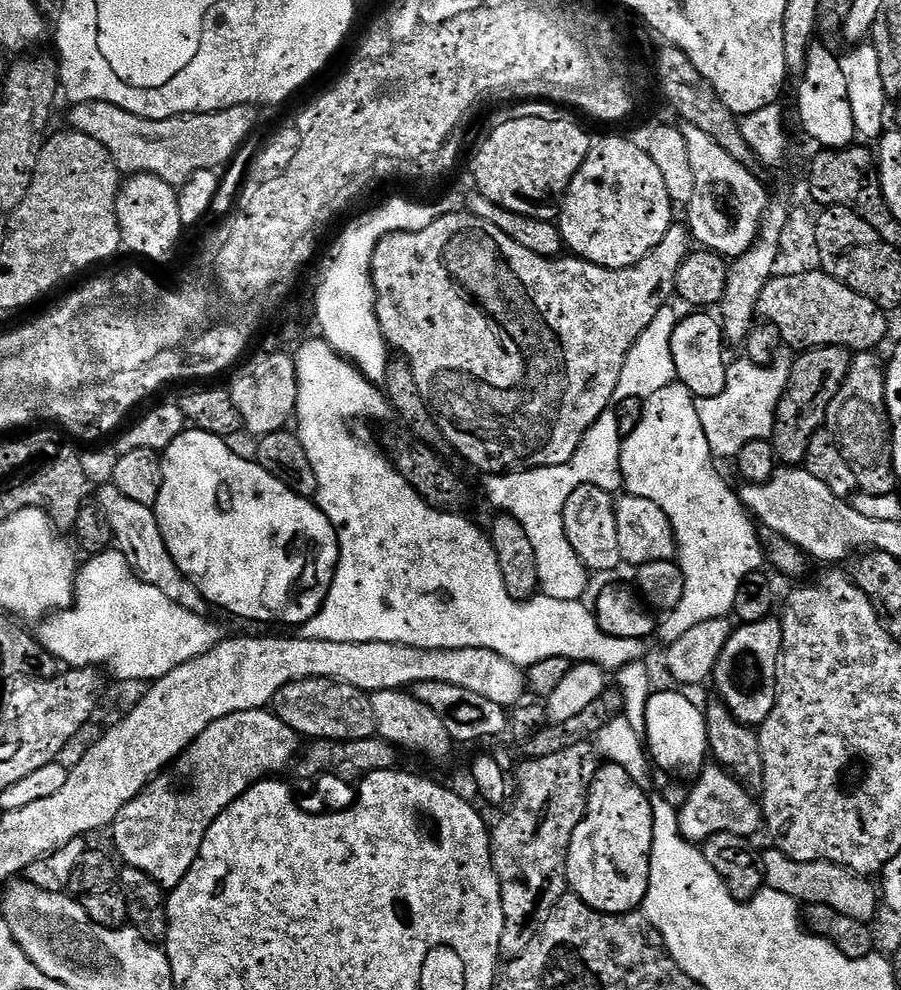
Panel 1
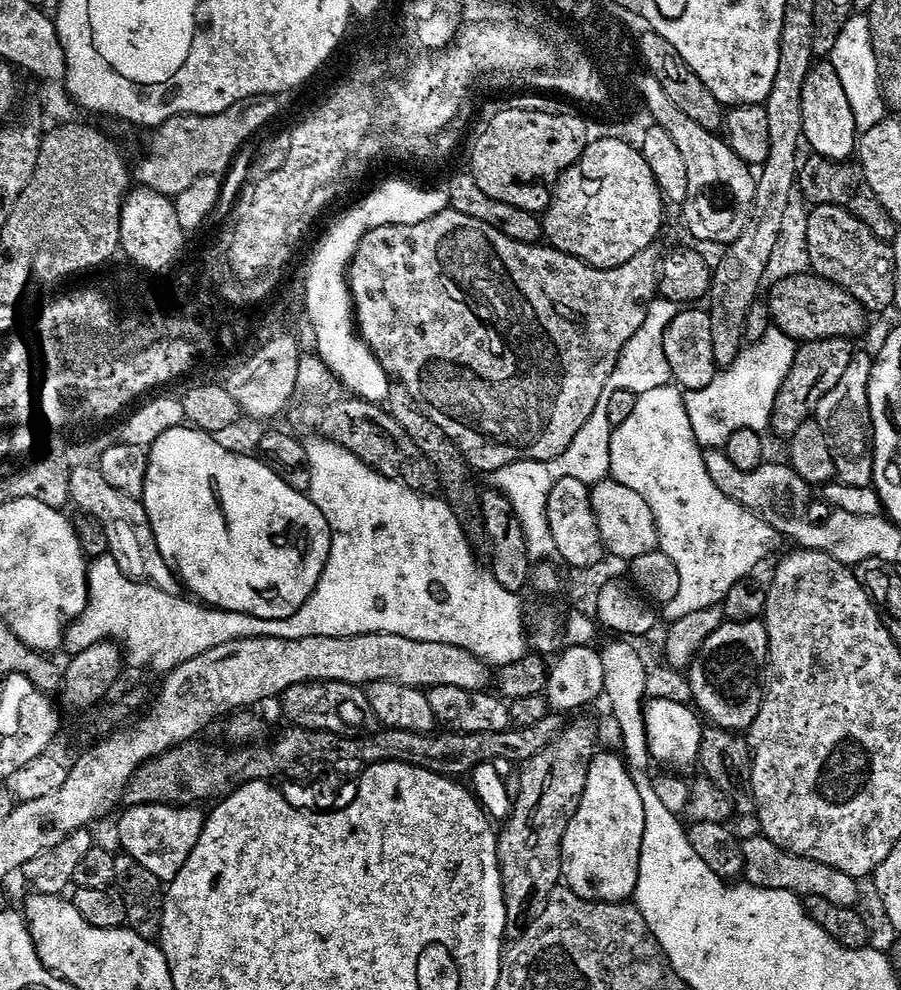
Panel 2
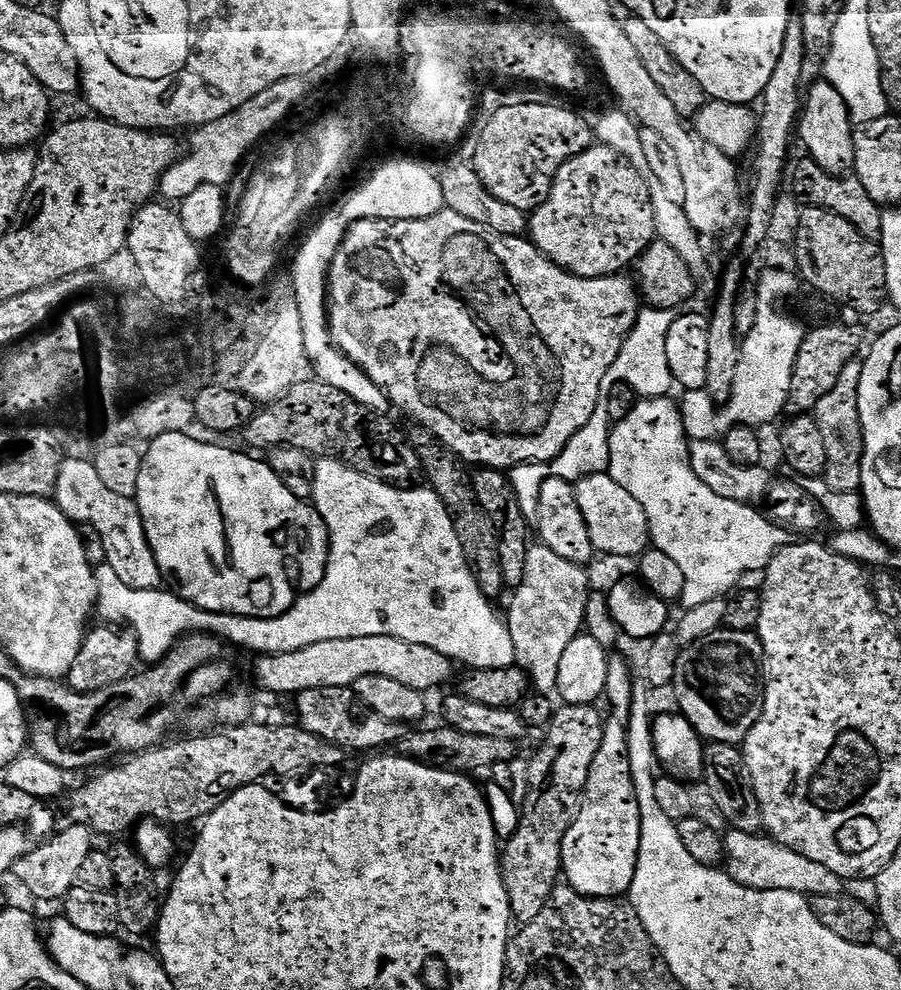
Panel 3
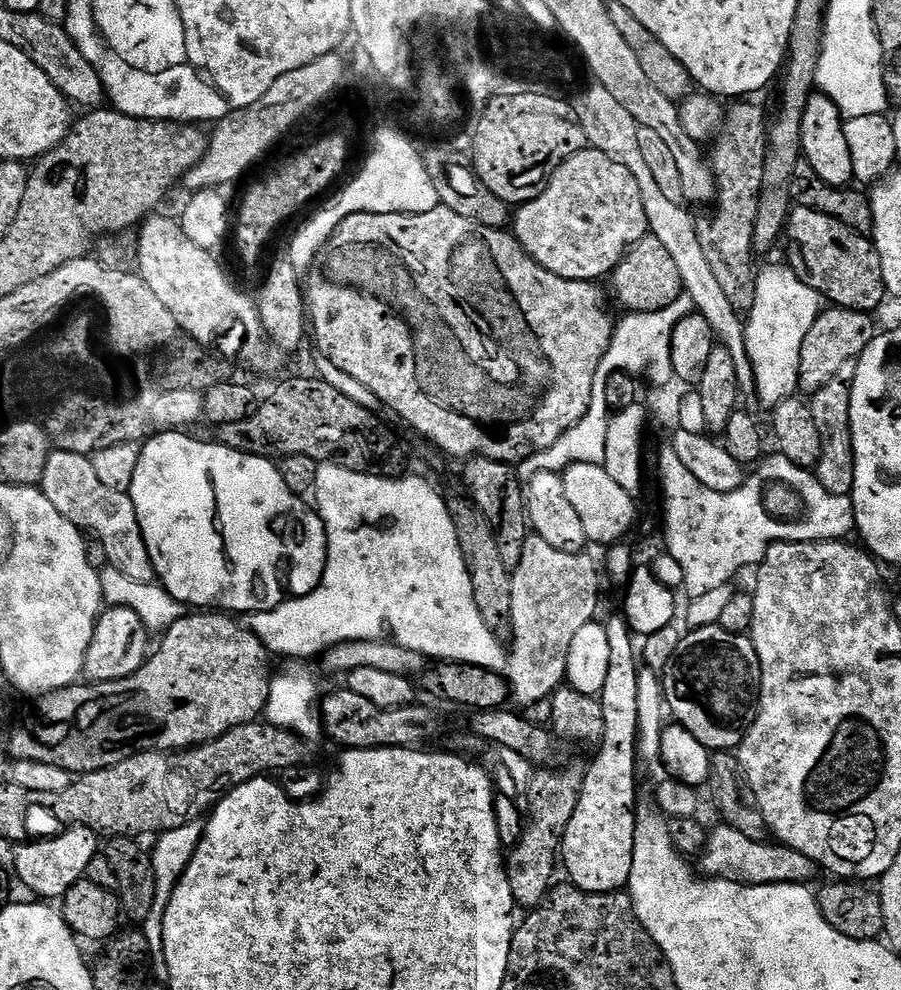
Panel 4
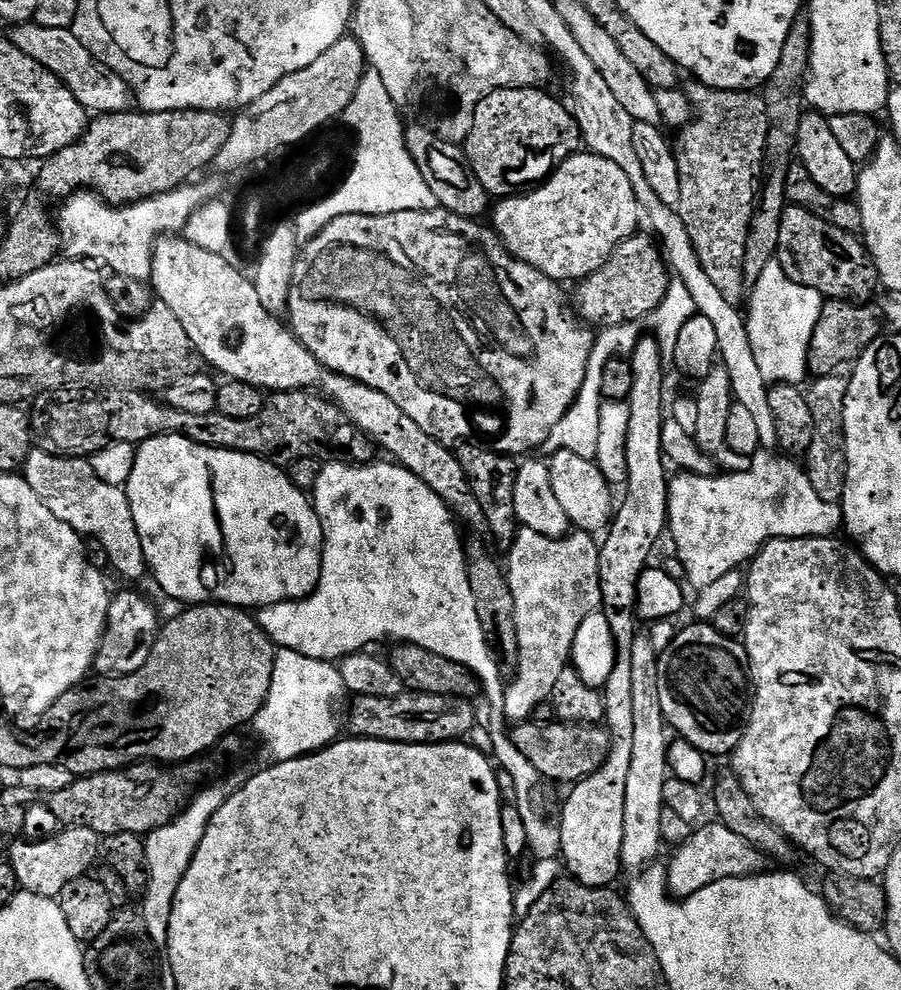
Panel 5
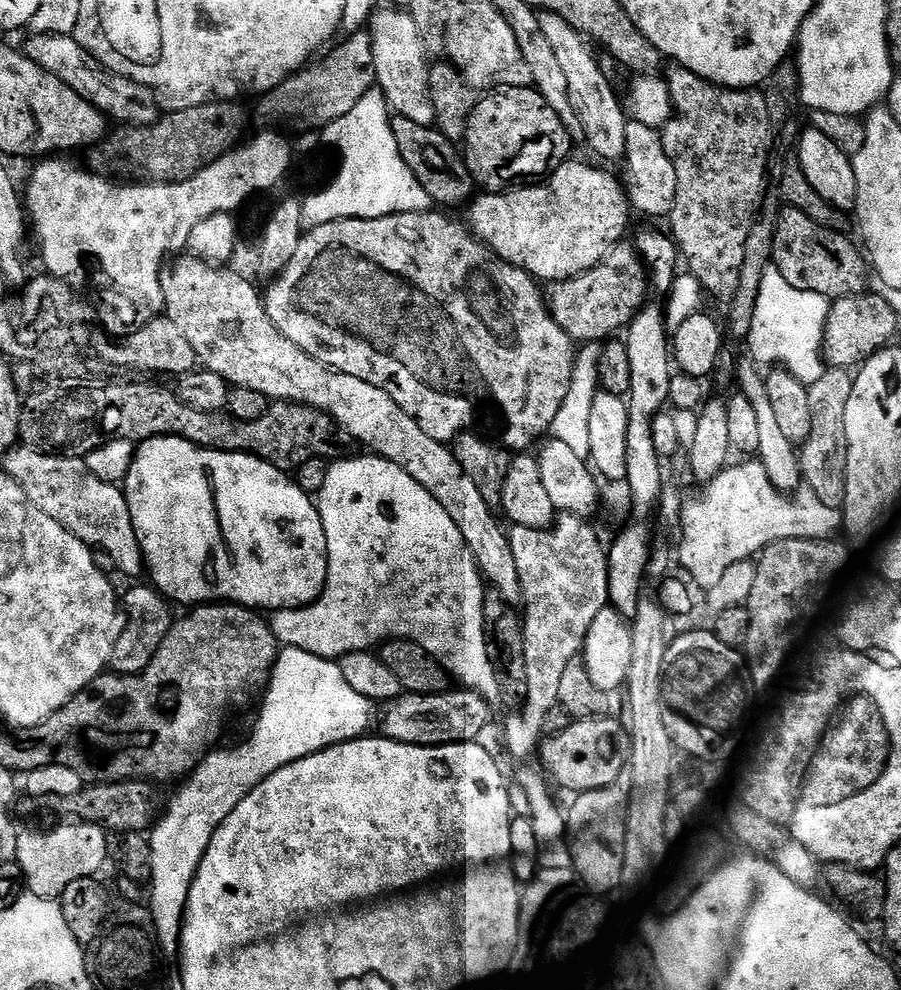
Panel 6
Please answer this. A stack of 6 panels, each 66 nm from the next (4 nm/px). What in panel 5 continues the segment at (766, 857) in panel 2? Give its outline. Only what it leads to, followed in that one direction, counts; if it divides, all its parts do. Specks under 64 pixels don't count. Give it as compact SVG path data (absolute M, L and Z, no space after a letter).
M719 822L703 824L693 831L692 839L673 851L676 853L673 854L672 861L666 864L668 884L677 897L693 896L698 894L698 890L714 882L722 882L726 878L755 876L765 871L766 857L758 850L754 850L754 846L746 842L746 838L738 838L734 830Z

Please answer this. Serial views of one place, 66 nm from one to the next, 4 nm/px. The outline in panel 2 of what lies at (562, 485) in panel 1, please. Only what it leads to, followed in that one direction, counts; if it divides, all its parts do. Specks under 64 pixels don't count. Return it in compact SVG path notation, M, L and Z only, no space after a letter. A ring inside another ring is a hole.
M603 407L596 408L592 417L586 422L586 426L582 426L578 438L574 438L572 448L576 450L569 450L551 462L511 464L491 473L491 487L507 496L514 506L514 514L518 514L518 522L522 522L522 530L526 534L526 546L533 561L548 562L557 555L554 535L551 533L547 520L547 502L555 484L563 476L573 476L574 479L580 479L592 486L597 483L598 477L607 477L612 471L610 442L613 431L610 421L606 419ZM579 448L596 448L596 452L576 452ZM596 463L600 463L597 468ZM595 468L597 476L592 473Z

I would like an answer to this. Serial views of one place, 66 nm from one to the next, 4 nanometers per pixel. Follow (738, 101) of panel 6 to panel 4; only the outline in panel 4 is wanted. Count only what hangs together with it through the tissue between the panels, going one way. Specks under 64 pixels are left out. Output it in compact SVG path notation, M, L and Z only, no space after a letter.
M736 102L733 108L729 107L726 112L726 127L723 133L716 137L714 143L710 148L710 163L712 172L716 175L716 198L714 201L713 210L709 216L700 216L696 221L696 229L698 230L698 238L702 242L702 251L706 254L706 262L710 262L710 267L714 269L714 275L718 277L718 282L722 286L723 292L726 293L726 299L730 301L730 306L734 306L734 310L741 314L751 312L754 306L754 294L756 293L756 282L754 279L754 267L752 268L752 259L754 253L752 251L752 243L754 242L754 218L758 218L758 202L760 201L760 191L762 190L762 170L766 166L766 150L768 149L768 130L770 127L770 120L764 117L764 112L756 104L748 104L752 102Z

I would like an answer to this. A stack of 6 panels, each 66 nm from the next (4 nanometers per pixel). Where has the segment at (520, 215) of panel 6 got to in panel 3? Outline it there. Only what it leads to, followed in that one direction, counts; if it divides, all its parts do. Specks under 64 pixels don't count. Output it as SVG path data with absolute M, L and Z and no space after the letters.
M593 146L585 150L582 154L573 156L558 170L556 175L556 181L552 184L550 194L546 198L546 202L537 208L535 212L530 216L530 239L536 248L546 258L550 258L558 266L562 266L567 272L572 272L576 276L582 278L598 278L599 276L615 276L623 273L627 264L635 265L639 261L640 256L647 249L649 244L653 240L657 239L656 223L654 222L654 206L652 205L652 199L648 193L648 187L644 181L644 177L640 175L639 170L629 164L624 157L615 152L613 148L606 148L603 146Z

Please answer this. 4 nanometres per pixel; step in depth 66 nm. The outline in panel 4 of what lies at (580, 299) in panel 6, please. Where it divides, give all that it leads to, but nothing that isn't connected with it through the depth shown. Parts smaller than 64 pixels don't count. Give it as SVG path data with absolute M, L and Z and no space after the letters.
M646 235L636 243L633 248L622 258L622 262L613 270L610 277L612 283L612 292L616 295L616 300L625 309L625 313L633 312L661 312L666 310L675 300L684 296L684 286L682 284L682 274L678 272L678 265L674 263L674 258L670 258L666 246L658 242L658 238Z

